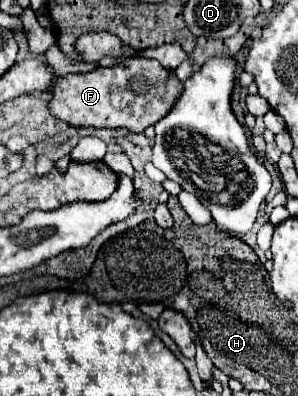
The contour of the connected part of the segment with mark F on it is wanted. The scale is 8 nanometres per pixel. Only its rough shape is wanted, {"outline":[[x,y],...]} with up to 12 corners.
{"outline":[[155,59],[57,75],[73,127],[155,125],[183,91]]}

